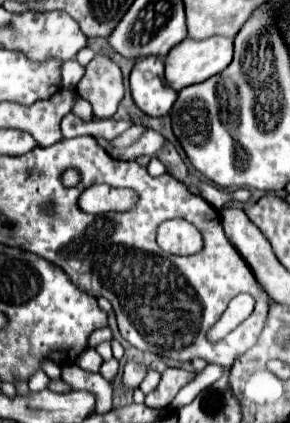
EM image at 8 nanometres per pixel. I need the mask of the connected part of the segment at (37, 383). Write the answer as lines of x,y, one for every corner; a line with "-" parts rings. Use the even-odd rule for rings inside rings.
38,370
38,372
30,378
30,390
32,390
32,392
46,390
46,388
48,388
48,382
50,382
50,378
48,378
42,370

